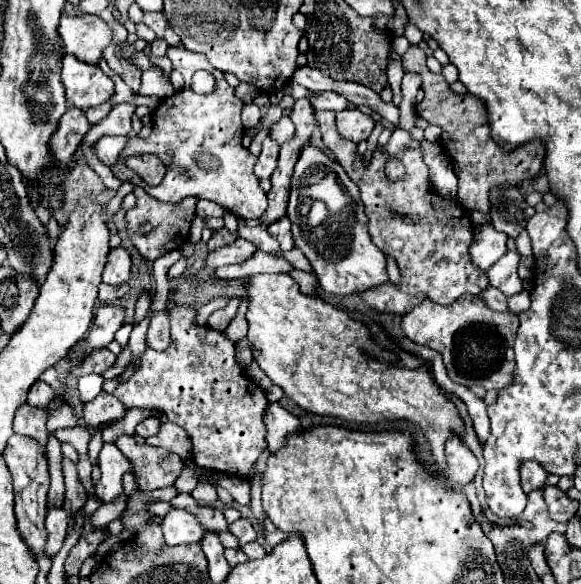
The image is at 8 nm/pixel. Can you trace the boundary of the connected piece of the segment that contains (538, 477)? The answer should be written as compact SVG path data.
M525 461L525 465L521 465L521 487L525 493L543 489L545 483L547 483L547 471L537 461Z

